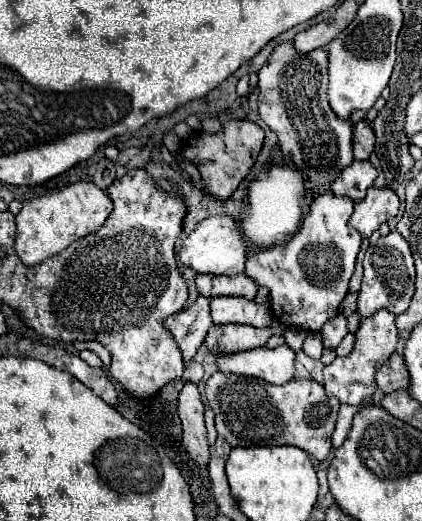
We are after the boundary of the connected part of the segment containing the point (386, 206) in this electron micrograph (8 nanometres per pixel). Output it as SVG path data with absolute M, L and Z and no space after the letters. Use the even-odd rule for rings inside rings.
M368 188L364 200L354 204L354 214L350 216L350 226L360 232L362 238L370 238L380 224L398 216L398 196L390 188Z

